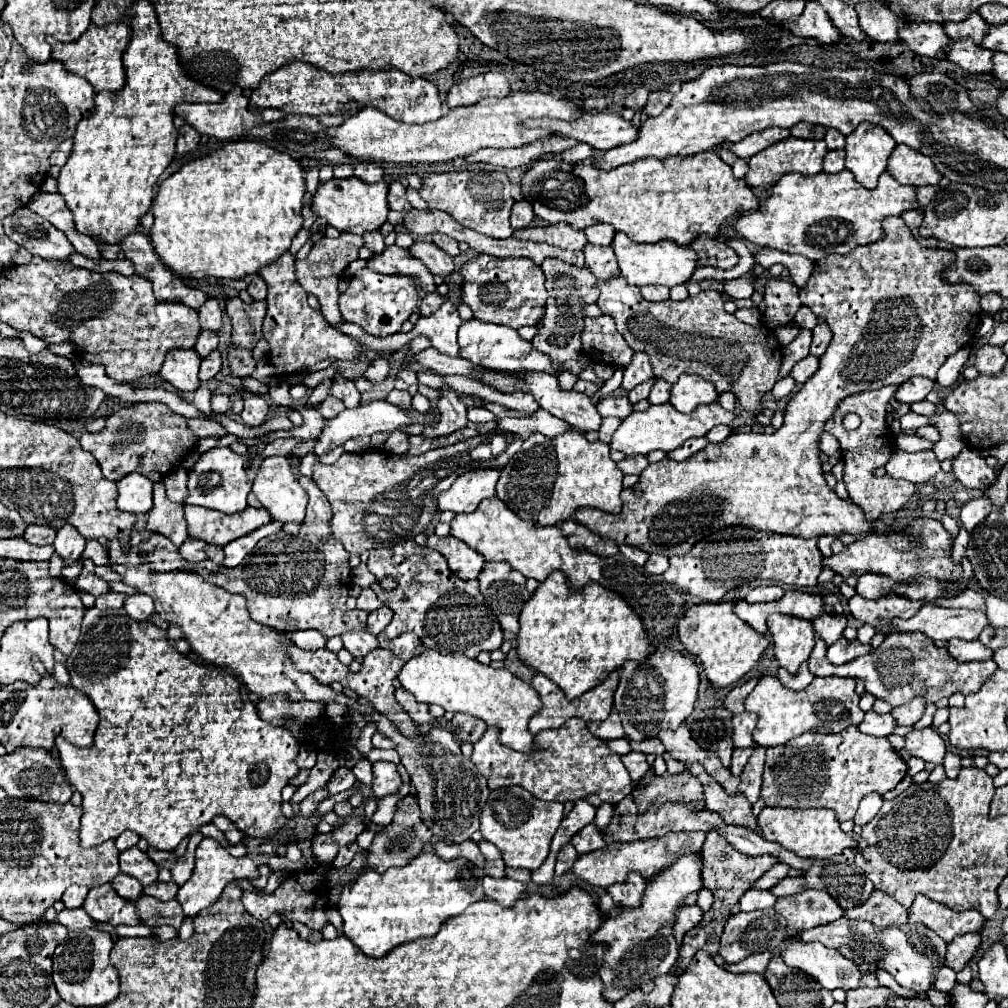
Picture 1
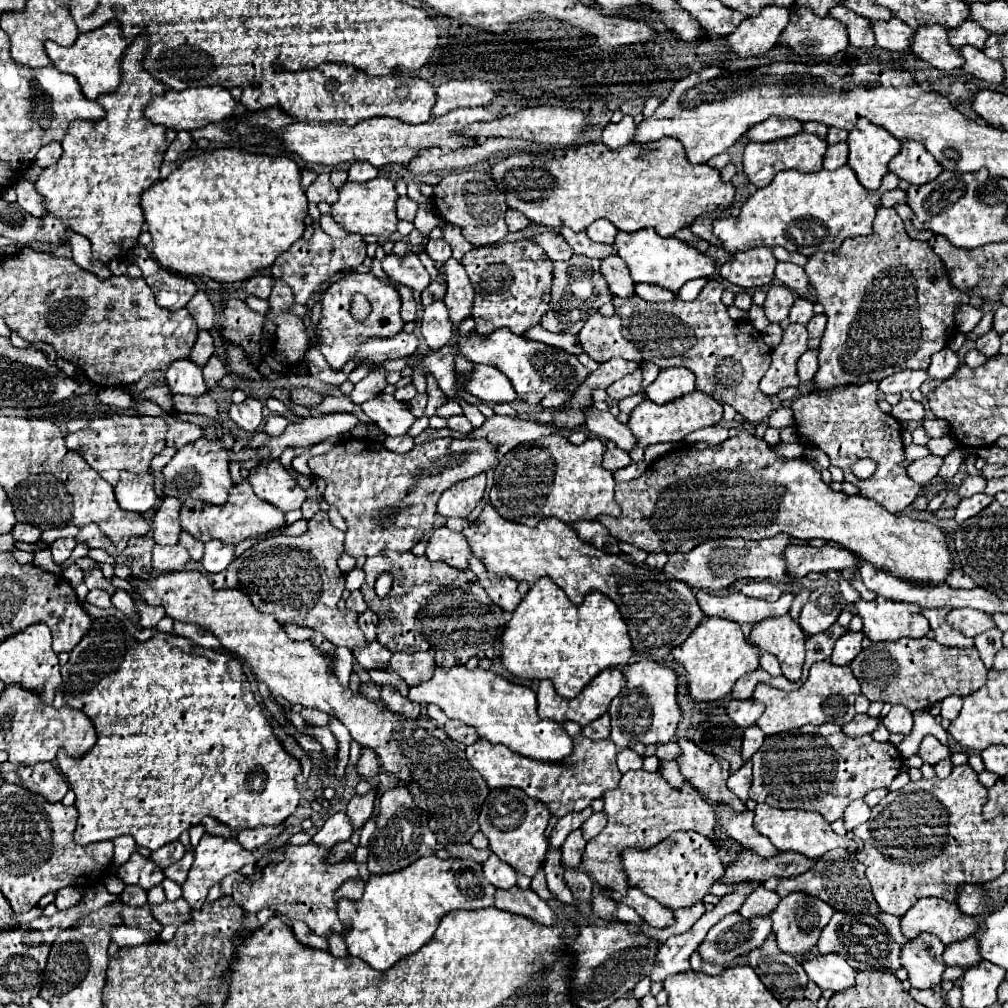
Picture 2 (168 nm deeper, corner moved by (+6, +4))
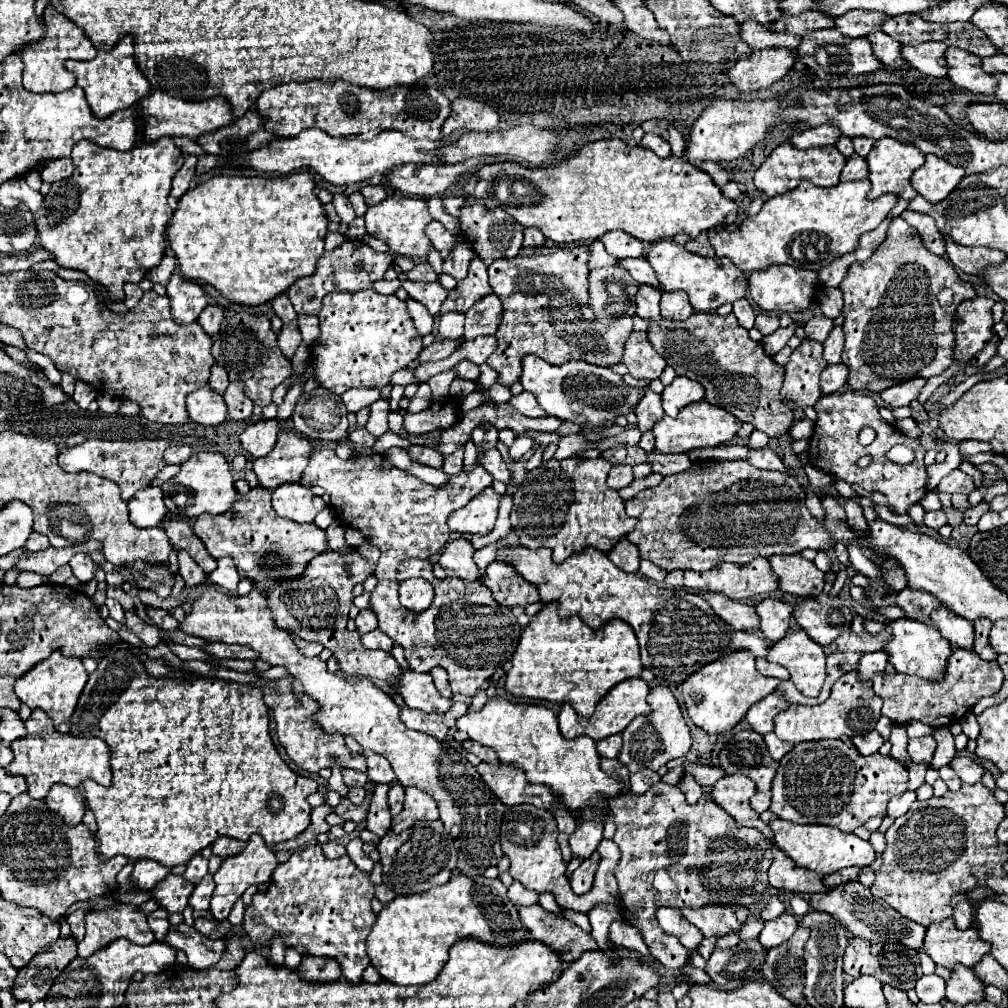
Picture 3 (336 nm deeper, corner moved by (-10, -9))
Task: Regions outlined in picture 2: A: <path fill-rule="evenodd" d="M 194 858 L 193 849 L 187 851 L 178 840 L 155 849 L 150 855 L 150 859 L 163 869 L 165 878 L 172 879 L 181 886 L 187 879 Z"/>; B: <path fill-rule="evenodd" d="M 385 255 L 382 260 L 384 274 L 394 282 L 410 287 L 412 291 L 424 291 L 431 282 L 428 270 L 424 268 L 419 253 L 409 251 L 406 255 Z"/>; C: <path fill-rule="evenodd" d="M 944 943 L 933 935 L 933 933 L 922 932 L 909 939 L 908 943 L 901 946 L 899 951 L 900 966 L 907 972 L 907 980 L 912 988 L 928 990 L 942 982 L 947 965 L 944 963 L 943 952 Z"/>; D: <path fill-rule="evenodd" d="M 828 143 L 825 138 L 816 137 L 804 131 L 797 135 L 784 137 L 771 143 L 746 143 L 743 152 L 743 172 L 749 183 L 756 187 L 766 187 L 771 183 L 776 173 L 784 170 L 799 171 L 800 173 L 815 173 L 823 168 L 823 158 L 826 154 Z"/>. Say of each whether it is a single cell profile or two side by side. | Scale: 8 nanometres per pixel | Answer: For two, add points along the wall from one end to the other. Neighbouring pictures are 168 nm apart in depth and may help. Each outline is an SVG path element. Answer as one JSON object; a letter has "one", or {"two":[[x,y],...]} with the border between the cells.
{"A":{"two":[[186,851],[177,861],[163,869]]},"B":"one","C":"one","D":"one"}

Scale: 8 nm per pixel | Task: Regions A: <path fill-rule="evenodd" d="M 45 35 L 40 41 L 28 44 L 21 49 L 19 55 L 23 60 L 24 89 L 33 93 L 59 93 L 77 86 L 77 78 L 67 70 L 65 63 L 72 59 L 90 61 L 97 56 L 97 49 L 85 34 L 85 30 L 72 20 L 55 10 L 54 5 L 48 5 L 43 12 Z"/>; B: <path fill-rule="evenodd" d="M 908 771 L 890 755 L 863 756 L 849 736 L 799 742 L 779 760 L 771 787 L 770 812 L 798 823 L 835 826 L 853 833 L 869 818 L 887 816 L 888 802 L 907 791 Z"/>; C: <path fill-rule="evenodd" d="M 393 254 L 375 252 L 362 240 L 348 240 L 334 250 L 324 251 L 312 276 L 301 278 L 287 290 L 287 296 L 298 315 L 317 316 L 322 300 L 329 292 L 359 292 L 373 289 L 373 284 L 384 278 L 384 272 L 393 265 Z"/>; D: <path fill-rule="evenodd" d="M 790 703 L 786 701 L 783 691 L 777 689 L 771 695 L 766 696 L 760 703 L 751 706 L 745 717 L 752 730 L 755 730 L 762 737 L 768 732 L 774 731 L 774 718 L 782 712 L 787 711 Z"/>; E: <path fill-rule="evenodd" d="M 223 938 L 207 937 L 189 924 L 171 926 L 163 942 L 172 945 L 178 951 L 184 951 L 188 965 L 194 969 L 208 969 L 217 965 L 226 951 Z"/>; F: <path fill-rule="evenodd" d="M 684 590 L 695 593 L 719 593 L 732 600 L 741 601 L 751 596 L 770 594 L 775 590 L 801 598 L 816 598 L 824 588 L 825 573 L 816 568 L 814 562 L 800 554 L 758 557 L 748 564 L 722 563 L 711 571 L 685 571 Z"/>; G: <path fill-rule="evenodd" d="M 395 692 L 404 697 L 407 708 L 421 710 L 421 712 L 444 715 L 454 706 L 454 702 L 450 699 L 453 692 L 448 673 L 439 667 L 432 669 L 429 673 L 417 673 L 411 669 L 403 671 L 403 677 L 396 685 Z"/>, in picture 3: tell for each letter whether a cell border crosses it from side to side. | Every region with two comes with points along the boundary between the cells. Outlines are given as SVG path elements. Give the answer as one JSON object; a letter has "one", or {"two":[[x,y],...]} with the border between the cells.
{"A":"one","B":"one","C":"one","D":"one","E":"one","F":{"two":[[767,558],[771,572],[777,579],[779,587]]},"G":{"two":[[429,672],[435,688],[444,697],[449,699]]}}

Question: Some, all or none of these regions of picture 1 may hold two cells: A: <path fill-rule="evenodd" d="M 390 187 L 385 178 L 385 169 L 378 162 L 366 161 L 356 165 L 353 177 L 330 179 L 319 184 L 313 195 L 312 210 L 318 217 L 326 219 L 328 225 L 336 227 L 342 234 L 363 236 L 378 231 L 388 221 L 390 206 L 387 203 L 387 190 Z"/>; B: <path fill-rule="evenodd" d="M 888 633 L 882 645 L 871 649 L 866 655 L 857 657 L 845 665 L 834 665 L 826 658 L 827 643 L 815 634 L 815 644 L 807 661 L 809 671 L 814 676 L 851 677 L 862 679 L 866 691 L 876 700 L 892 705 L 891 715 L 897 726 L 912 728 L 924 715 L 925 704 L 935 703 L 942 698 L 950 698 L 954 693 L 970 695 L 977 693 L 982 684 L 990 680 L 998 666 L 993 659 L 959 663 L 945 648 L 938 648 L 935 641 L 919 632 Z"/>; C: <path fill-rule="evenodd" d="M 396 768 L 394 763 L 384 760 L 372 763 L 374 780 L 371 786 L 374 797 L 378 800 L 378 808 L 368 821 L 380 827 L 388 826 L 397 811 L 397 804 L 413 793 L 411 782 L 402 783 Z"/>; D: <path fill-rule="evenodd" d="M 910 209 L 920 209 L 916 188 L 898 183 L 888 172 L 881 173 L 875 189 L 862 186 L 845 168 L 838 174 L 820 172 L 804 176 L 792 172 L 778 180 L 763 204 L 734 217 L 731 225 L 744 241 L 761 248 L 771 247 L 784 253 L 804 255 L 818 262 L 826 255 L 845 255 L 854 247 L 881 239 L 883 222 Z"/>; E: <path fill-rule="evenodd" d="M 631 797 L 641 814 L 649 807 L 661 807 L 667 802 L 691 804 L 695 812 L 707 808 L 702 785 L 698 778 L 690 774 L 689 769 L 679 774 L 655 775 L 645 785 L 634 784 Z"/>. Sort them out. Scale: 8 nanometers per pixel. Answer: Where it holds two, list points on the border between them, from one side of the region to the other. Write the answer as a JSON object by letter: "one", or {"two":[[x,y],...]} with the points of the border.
{"A":{"two":[[353,176],[371,183],[385,179]]},"B":{"two":[[925,703],[921,697],[914,697],[901,705],[892,707]]},"C":{"two":[[403,783],[397,791],[388,793],[378,800]]},"D":"one","E":"one"}

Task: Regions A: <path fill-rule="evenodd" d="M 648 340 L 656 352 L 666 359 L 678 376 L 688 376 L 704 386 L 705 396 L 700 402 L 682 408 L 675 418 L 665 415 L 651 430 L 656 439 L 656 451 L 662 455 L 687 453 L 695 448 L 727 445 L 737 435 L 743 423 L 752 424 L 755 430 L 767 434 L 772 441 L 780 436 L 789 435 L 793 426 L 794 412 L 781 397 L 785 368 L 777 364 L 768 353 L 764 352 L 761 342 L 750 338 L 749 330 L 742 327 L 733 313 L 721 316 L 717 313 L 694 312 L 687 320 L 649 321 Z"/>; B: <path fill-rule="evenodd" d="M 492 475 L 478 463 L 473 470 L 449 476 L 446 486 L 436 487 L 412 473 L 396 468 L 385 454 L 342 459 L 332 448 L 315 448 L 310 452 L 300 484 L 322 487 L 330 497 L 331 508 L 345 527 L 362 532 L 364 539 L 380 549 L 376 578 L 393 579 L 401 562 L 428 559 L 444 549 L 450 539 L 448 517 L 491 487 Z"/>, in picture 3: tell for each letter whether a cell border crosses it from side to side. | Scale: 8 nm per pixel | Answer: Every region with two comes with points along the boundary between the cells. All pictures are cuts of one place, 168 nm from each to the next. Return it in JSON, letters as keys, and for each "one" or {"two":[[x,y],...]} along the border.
{"A":{"two":[[702,399],[727,409],[742,423]]},"B":"one"}

